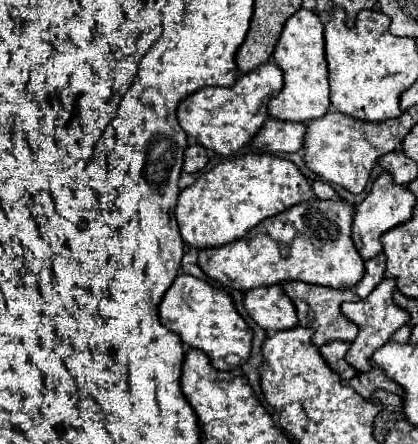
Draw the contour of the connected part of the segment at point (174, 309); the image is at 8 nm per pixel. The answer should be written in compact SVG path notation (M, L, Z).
M179 274L159 304L159 316L161 322L169 330L177 332L187 346L203 350L217 370L227 370L225 358L229 354L241 356L241 362L247 362L251 356L253 330L237 312L231 296L223 290L213 288L205 280L189 274Z

